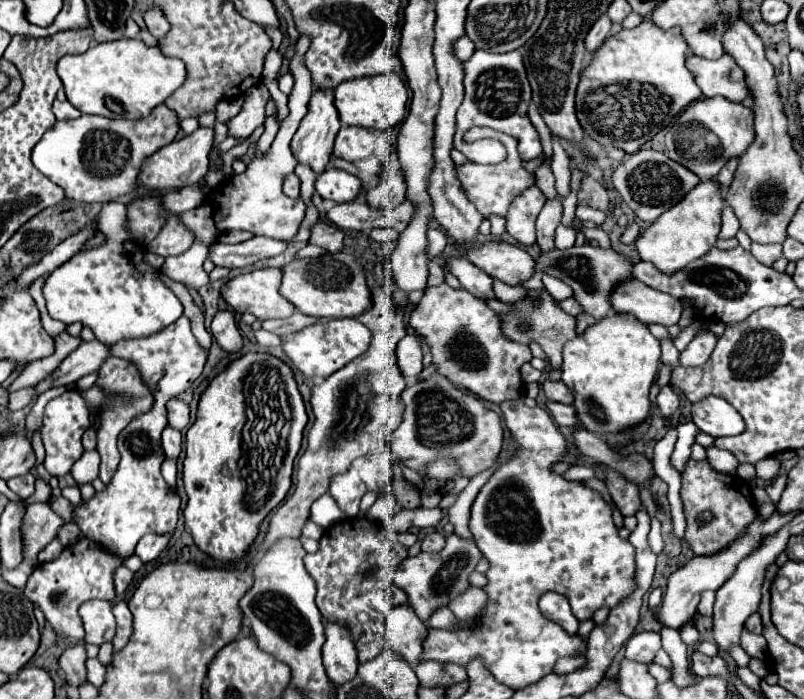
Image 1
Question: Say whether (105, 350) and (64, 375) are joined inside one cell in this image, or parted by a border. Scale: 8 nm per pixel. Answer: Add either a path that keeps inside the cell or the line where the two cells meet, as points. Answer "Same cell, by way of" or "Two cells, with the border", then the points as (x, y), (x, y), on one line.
Same cell, by way of (67, 377)

